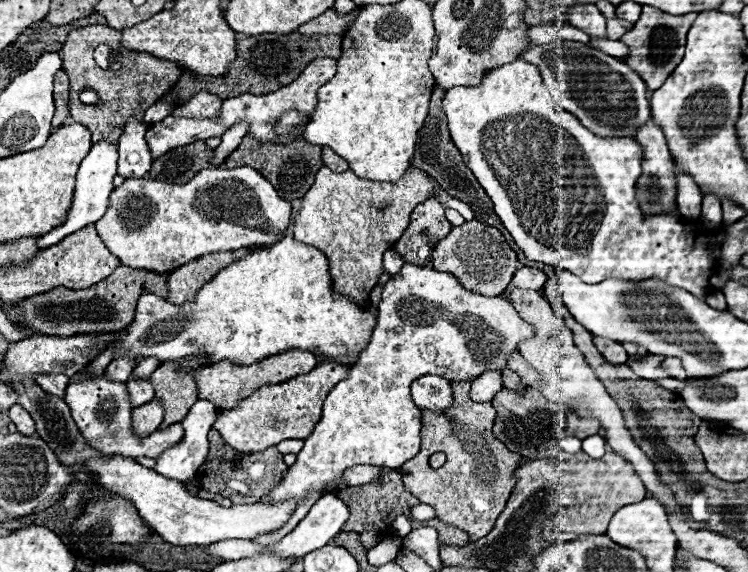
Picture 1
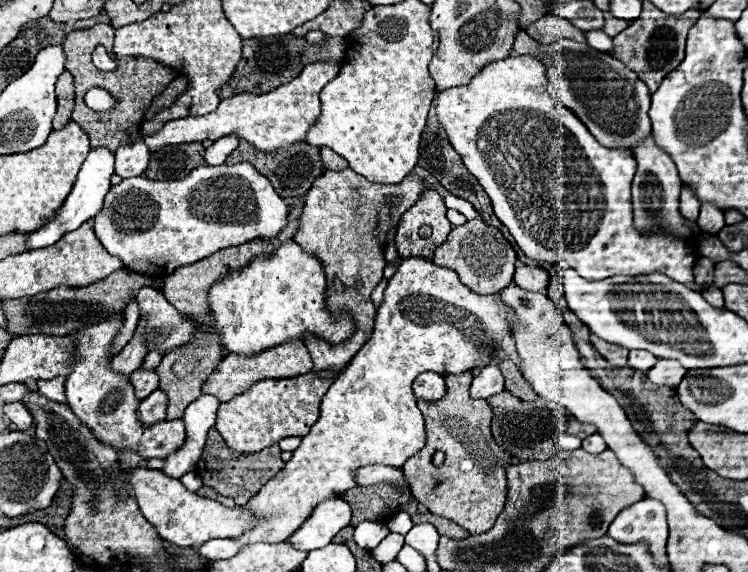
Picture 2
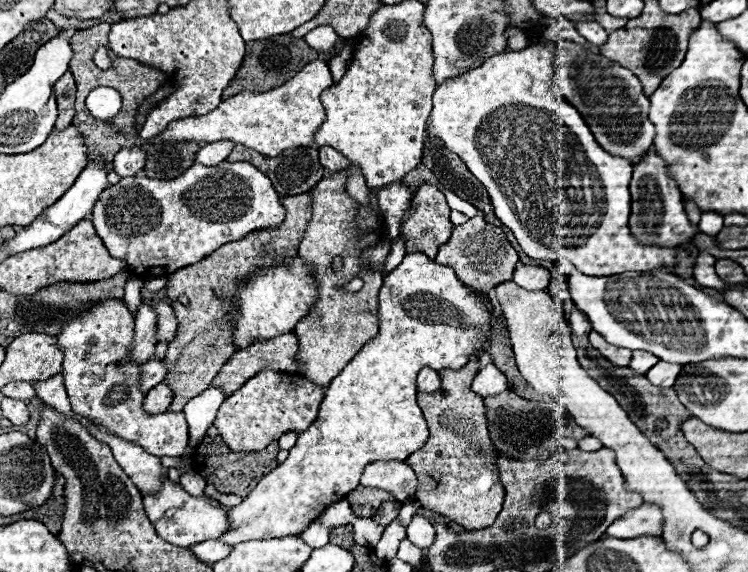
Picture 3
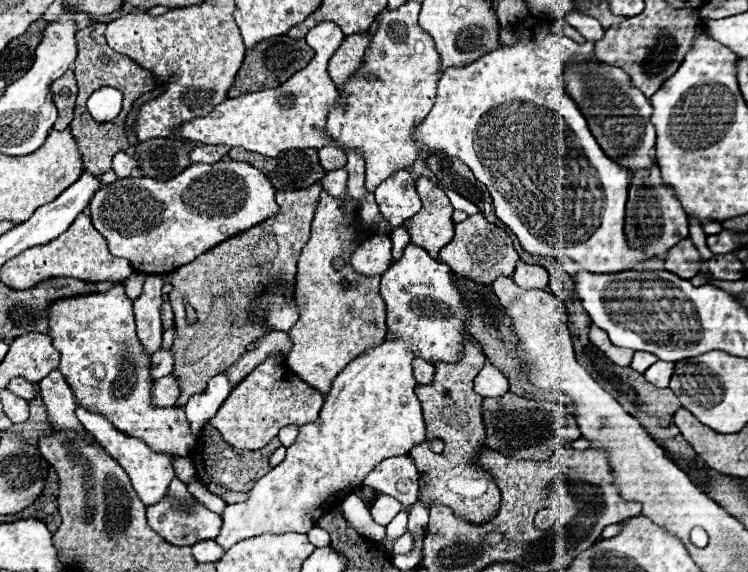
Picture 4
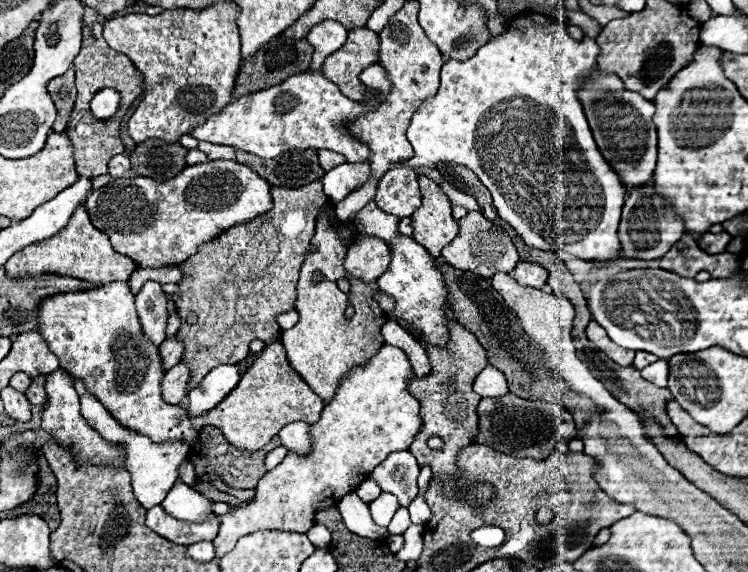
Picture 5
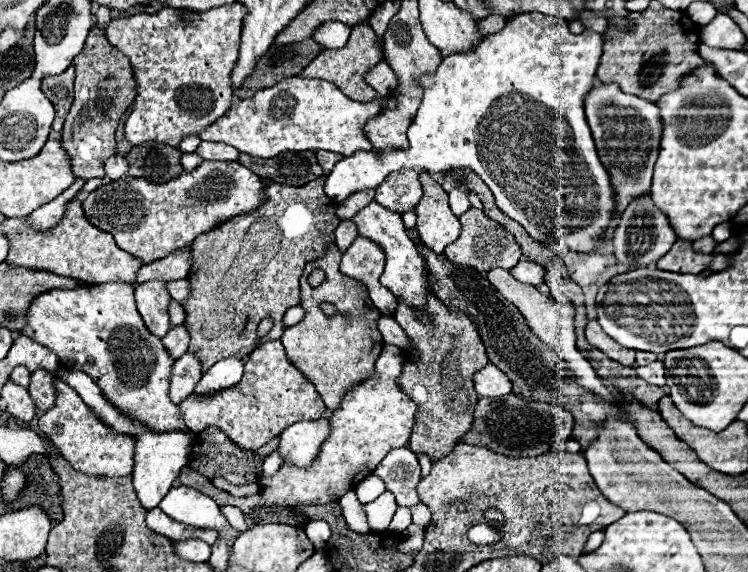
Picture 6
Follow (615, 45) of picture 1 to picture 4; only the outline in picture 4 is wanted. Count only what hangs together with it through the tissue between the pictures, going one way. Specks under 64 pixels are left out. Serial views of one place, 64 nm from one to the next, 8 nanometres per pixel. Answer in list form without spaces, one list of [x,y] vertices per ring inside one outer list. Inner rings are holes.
[[[572,12],[566,16],[566,22],[570,26],[574,26],[586,40],[590,42],[598,42],[598,38],[604,36],[604,28],[600,26],[600,22],[592,16],[586,16],[582,12]]]

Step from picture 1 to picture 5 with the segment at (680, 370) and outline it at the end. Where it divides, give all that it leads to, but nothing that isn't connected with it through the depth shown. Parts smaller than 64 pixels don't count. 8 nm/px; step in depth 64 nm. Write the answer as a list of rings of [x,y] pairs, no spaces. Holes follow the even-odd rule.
[[[658,360],[650,366],[646,366],[644,370],[640,370],[642,378],[648,378],[648,382],[666,388],[668,386],[668,362],[666,360]]]

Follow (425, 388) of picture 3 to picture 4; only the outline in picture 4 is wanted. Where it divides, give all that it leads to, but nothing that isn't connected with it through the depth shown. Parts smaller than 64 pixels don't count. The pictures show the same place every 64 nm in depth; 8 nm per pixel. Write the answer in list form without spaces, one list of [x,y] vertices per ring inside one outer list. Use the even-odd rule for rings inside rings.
[[[422,358],[414,360],[414,376],[418,384],[432,384],[434,380],[434,366],[430,362],[424,362]]]

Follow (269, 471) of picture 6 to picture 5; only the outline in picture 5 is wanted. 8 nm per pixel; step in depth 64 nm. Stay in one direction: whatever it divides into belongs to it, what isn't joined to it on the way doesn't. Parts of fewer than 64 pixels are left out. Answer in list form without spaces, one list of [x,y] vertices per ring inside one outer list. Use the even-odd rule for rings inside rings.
[[[279,446],[278,448],[272,450],[268,453],[265,458],[266,470],[270,471],[274,469],[282,460],[285,458],[288,450],[284,446]]]

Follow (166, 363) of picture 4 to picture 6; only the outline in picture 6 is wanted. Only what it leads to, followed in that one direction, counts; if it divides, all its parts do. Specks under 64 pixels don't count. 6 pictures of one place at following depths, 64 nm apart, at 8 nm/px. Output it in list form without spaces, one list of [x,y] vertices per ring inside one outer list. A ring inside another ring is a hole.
[[[184,326],[172,328],[172,330],[162,338],[162,344],[164,344],[164,348],[168,350],[168,354],[170,354],[172,360],[178,360],[180,354],[186,352],[188,342],[190,342],[190,338],[188,338],[188,332],[186,332]]]

